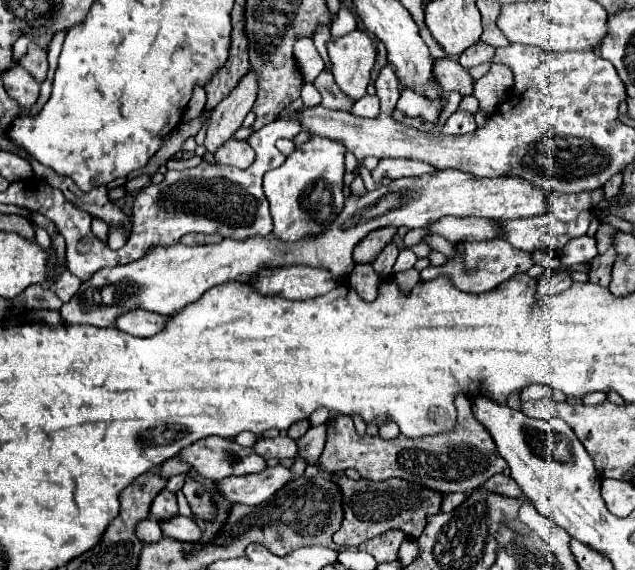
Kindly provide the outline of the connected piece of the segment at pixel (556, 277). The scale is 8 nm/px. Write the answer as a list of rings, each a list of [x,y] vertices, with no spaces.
[[[564,269],[564,271],[550,273],[550,275],[542,277],[540,283],[538,283],[538,297],[540,297],[540,299],[546,299],[546,297],[550,297],[550,295],[554,295],[554,293],[560,293],[560,291],[568,289],[568,287],[574,283],[570,275],[572,275],[572,271]]]

